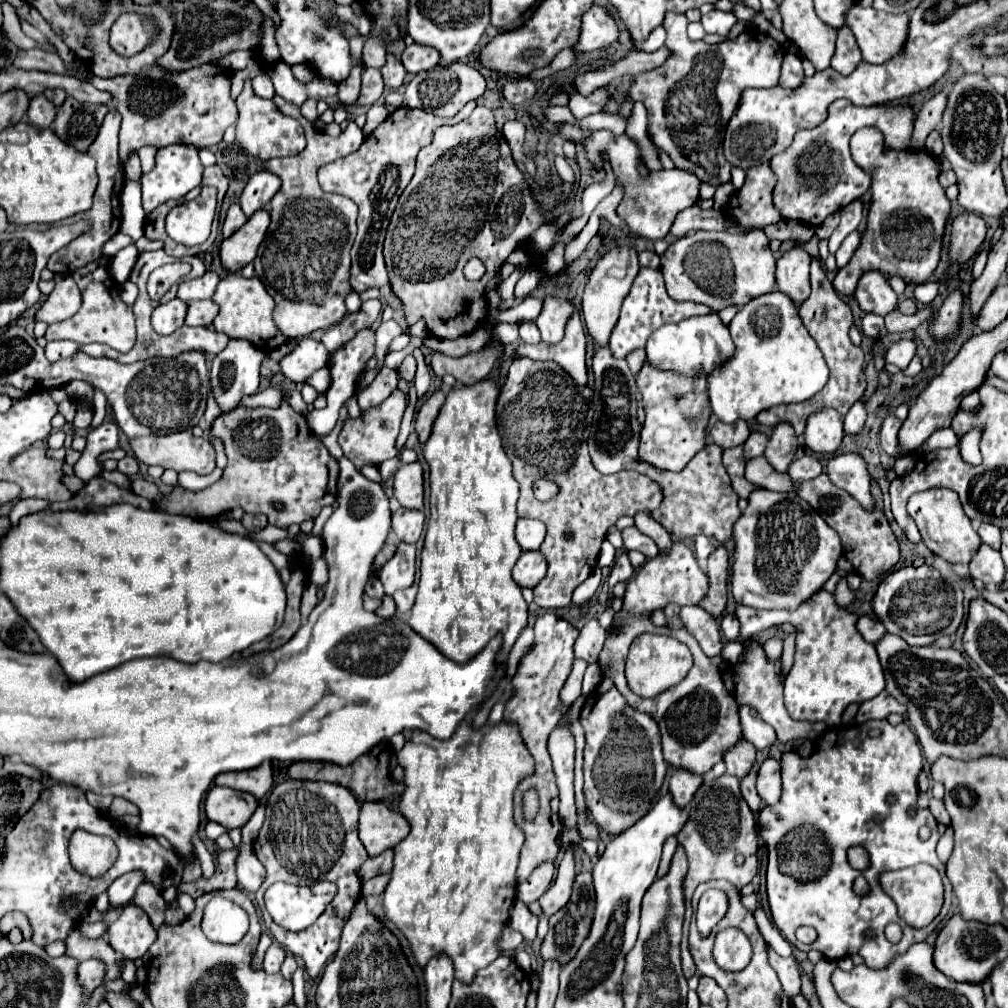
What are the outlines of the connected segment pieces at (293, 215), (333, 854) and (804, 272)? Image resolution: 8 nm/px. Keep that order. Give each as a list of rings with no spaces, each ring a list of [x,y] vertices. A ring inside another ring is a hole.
[[[275,96],[273,102],[285,116],[301,122],[305,128],[307,146],[297,156],[273,158],[265,162],[265,168],[277,174],[283,186],[271,200],[271,226],[253,264],[255,276],[265,284],[267,292],[275,300],[273,320],[277,328],[287,338],[299,340],[315,330],[327,330],[339,324],[347,314],[345,298],[347,292],[353,290],[349,284],[349,250],[357,232],[357,206],[353,200],[341,194],[323,192],[317,182],[317,170],[323,164],[355,152],[363,144],[363,132],[355,122],[349,122],[345,130],[333,138],[303,118],[299,106],[281,96]]]
[[[287,780],[271,792],[267,800],[267,818],[259,832],[259,838],[253,844],[253,850],[259,862],[265,866],[267,876],[263,886],[257,890],[257,904],[263,912],[263,922],[275,936],[279,944],[285,946],[291,954],[299,956],[311,978],[317,978],[325,962],[339,948],[339,934],[345,926],[351,908],[361,896],[361,878],[359,868],[369,858],[363,842],[359,840],[357,820],[359,820],[359,802],[343,786],[331,782],[309,782],[309,780]],[[339,820],[343,830],[343,842],[339,844]],[[321,880],[337,884],[337,894],[327,910],[319,916],[317,924],[301,932],[291,932],[273,922],[263,904],[263,892],[271,882],[289,882],[289,884],[315,884]]]
[[[801,246],[791,248],[777,260],[777,288],[797,306],[809,298],[809,264],[811,256]]]

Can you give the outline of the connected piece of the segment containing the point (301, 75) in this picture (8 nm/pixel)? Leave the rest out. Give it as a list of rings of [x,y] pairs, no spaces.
[[[305,64],[292,66],[292,72],[296,79],[302,83],[310,82],[315,76],[314,71],[309,66],[305,66]]]

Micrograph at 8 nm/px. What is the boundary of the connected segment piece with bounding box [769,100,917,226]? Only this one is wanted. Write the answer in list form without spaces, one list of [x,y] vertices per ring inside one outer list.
[[[835,100],[827,110],[827,120],[817,128],[801,130],[795,134],[793,144],[771,158],[771,170],[777,176],[773,188],[773,204],[787,220],[801,220],[809,226],[821,226],[821,222],[847,206],[849,202],[861,198],[869,188],[871,176],[865,174],[851,158],[849,138],[855,130],[865,126],[875,126],[883,132],[885,148],[903,150],[911,146],[911,136],[915,128],[915,108],[911,104],[903,106],[855,106],[847,100]]]

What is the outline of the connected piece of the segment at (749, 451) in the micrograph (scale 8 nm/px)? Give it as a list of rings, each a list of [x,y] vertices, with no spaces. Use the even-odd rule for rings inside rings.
[[[751,432],[747,442],[743,444],[743,450],[745,450],[745,458],[751,460],[751,458],[757,458],[765,452],[765,446],[767,446],[767,436],[761,434],[761,432]]]

